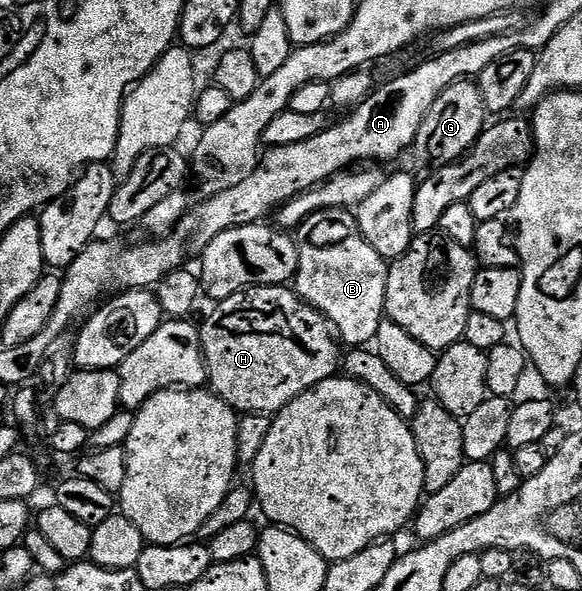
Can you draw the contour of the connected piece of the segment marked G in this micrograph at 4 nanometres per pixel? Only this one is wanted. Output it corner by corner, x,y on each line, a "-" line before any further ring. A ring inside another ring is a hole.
467,80
454,83
436,99
436,104
432,105
432,109
421,123
420,132
417,133
412,148
413,154
416,153
428,167
436,169
455,163
473,147
485,130
487,121
488,112
477,84

